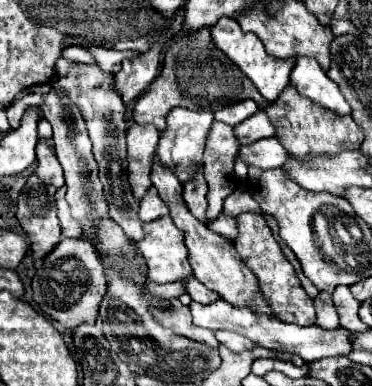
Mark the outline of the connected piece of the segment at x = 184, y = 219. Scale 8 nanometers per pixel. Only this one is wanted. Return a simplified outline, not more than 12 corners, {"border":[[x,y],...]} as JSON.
{"border":[[161,164],[151,182],[185,234],[193,276],[223,300],[273,316],[233,244],[201,224]]}

